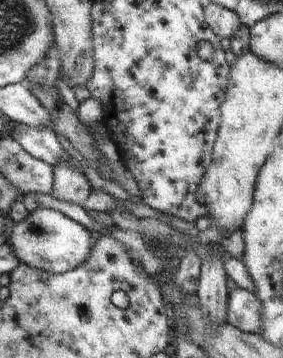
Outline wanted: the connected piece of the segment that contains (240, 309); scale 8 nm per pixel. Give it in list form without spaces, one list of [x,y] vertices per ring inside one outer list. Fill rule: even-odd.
[[[236,287],[227,298],[227,323],[252,334],[260,332],[260,301],[245,289]]]

